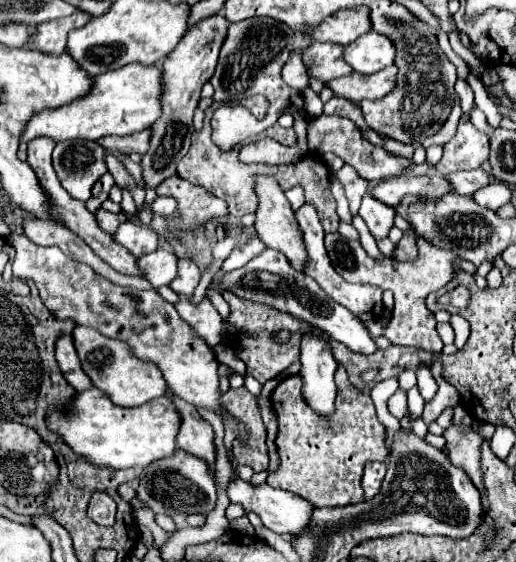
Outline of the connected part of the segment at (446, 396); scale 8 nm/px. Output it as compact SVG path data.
M438 379L438 393L436 397L426 405L424 409L424 423L432 423L446 407L454 407L458 405L458 391L450 385L450 383L444 383L444 379Z

